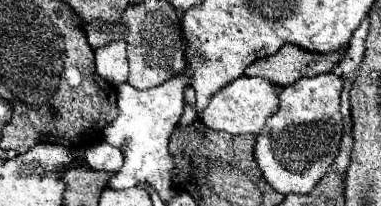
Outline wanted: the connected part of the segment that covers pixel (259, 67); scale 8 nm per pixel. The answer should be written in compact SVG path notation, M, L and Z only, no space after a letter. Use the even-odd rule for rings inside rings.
M284 45L278 53L258 59L248 69L244 75L248 77L264 77L276 87L288 87L296 83L302 77L314 77L332 71L332 67L342 59L342 53L310 53L300 47Z

